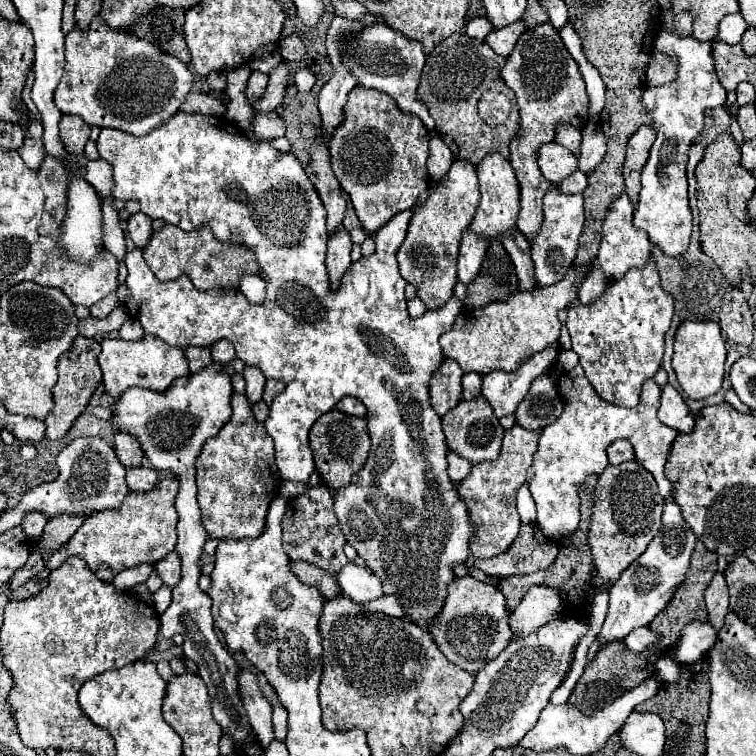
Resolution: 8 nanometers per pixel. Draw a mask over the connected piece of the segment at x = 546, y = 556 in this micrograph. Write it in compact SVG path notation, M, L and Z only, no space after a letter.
M522 523L518 537L508 551L490 559L474 559L474 565L486 575L504 579L510 575L530 575L534 571L546 569L554 563L556 555L558 545L554 539L544 537L538 525Z

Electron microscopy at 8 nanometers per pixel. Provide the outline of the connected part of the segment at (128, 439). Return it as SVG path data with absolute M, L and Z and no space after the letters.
M116 431L114 433L114 449L116 449L116 455L120 459L120 463L130 469L130 467L140 467L142 465L142 447L138 443L138 439L130 433L122 433L122 431Z

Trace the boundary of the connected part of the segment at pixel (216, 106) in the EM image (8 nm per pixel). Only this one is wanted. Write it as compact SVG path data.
M190 93L182 103L182 111L186 113L204 113L204 115L224 115L226 107L206 93Z

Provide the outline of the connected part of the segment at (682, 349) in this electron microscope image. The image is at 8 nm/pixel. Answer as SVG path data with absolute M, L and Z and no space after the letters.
M684 321L674 337L674 357L672 367L676 371L678 383L690 399L706 399L720 391L724 379L726 347L720 335L720 327L714 321Z

